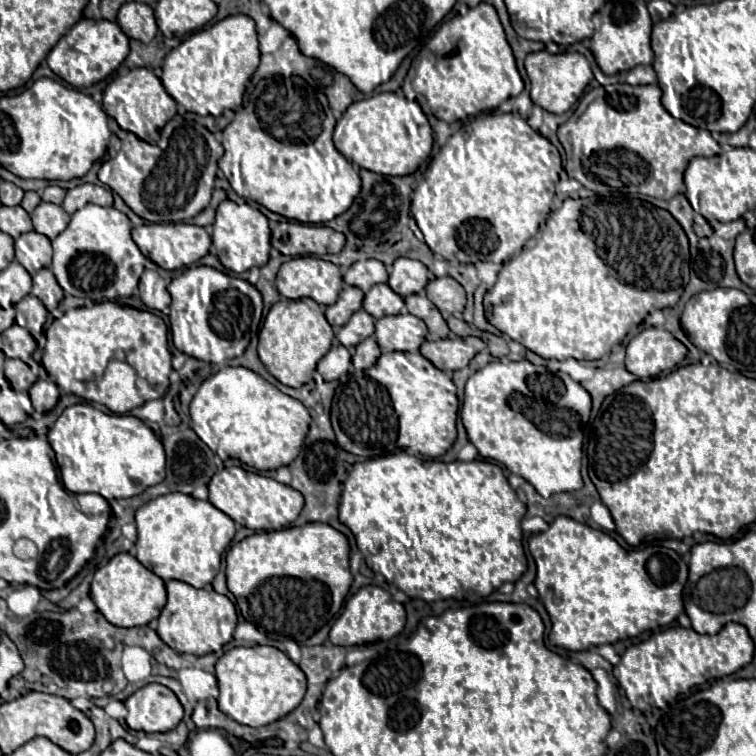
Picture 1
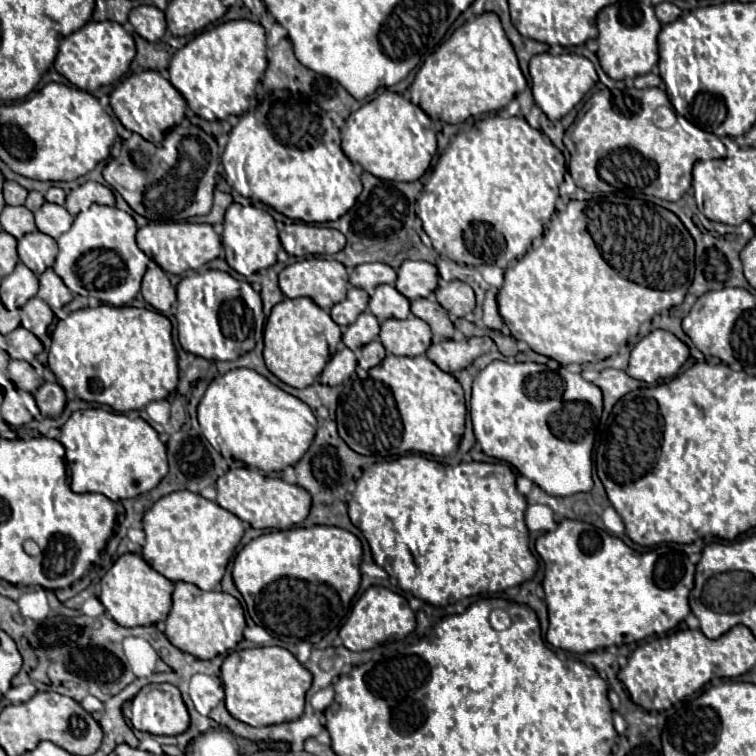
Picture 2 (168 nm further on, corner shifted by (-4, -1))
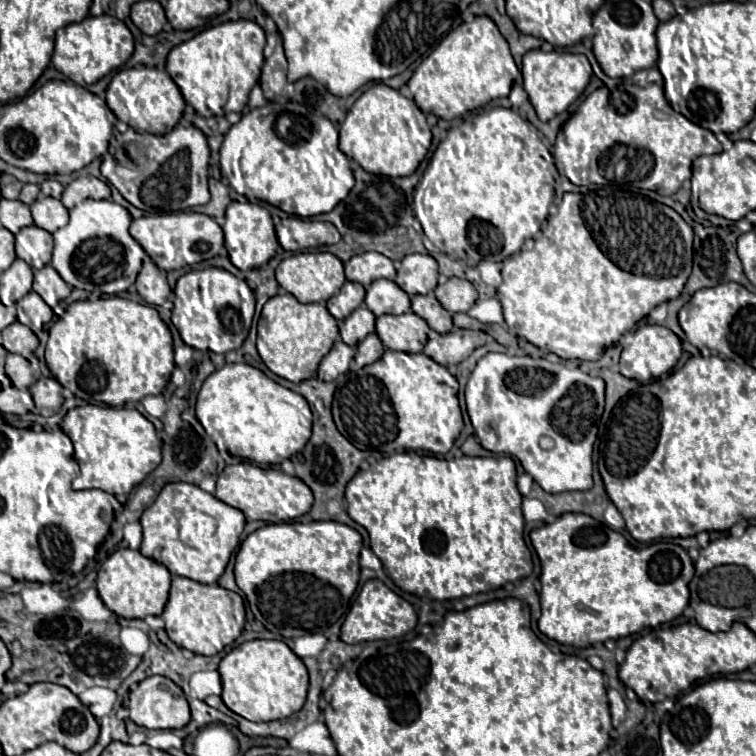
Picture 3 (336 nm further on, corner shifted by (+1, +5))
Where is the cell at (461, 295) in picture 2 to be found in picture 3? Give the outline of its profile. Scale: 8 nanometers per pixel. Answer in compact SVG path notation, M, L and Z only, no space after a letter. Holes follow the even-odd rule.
M450 277L446 283L440 283L436 287L436 299L440 305L450 311L450 314L466 313L478 299L478 291L474 285L466 279Z

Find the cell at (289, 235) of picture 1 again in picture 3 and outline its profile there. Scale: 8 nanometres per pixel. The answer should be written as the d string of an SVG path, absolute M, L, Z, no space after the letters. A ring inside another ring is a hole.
M268 207L268 209L276 225L279 244L286 251L317 249L320 245L334 245L340 241L338 229L334 229L334 225L326 221L297 216L286 217L278 207Z

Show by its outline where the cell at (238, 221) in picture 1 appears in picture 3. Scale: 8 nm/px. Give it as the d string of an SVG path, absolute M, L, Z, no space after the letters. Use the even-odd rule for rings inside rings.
M238 201L230 203L230 207L226 209L226 223L222 229L224 229L224 245L228 249L228 255L240 271L262 267L274 257L278 249L274 223L270 211L263 204L238 203Z

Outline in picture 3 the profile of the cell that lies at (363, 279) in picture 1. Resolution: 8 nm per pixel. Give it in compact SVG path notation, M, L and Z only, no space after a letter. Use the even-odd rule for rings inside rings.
M362 253L354 255L346 265L346 279L362 283L368 287L376 279L394 279L394 263L382 253Z

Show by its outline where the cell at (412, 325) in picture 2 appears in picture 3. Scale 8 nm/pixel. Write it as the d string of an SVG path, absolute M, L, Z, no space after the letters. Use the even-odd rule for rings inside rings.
M408 311L402 315L380 315L376 319L376 333L384 343L384 349L420 353L428 339L428 323L416 313Z

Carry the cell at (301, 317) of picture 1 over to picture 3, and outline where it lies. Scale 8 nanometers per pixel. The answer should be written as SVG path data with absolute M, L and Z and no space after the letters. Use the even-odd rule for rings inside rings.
M284 293L272 297L260 315L258 321L258 353L264 365L292 383L300 383L304 379L316 377L316 369L322 357L332 349L338 339L338 325L334 317L330 317L324 303L300 303L294 295Z

